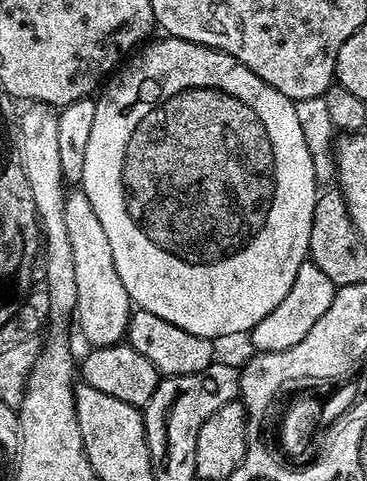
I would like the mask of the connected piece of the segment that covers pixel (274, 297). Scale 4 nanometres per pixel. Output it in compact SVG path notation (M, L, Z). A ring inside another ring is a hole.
M161 39L165 40L146 43L96 97L95 122L87 138L87 154L83 157L79 188L87 194L87 202L91 202L99 223L103 225L111 246L111 258L115 258L115 270L119 270L119 278L123 278L130 301L137 308L159 314L159 318L167 318L167 322L175 322L175 326L179 326L179 330L187 330L187 334L199 334L217 342L220 336L249 333L256 324L263 322L263 318L267 318L267 314L271 314L271 310L275 310L275 306L279 306L279 302L283 302L287 290L291 290L291 282L295 282L299 266L307 262L311 218L315 214L319 185L311 153L307 150L298 115L295 114L294 101L279 94L279 90L263 82L263 78L247 70L247 66L226 52L217 52L186 40Z

